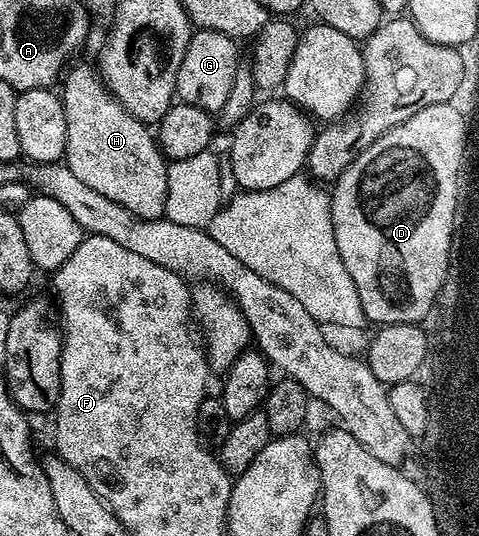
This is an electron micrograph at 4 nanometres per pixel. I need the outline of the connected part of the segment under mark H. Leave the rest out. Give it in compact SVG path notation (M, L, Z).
M71 64L61 78L60 96L64 105L64 119L68 127L66 140L66 155L64 163L84 183L84 187L92 187L92 191L100 191L112 203L123 205L133 217L139 221L157 221L166 212L166 192L168 191L167 158L163 157L161 149L153 132L148 130L147 122L138 121L123 105L111 95L102 81L102 75L93 64Z

